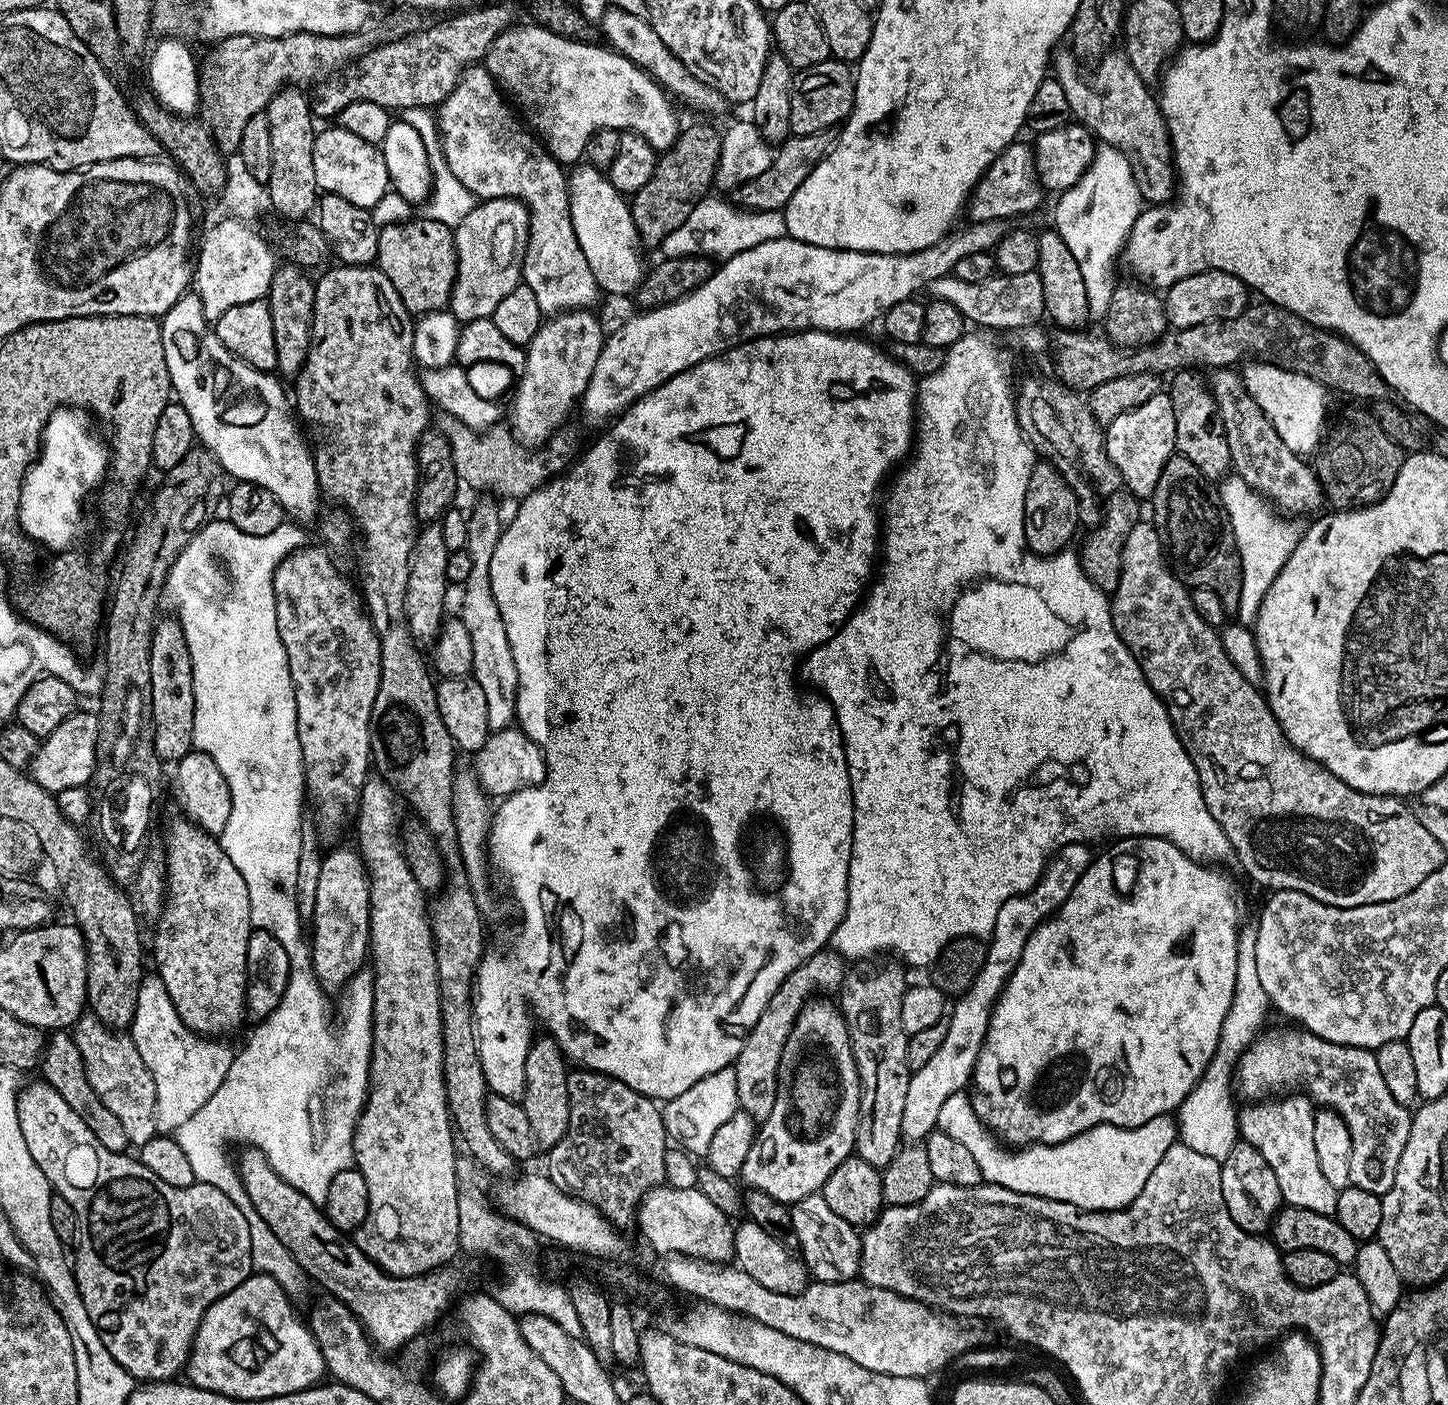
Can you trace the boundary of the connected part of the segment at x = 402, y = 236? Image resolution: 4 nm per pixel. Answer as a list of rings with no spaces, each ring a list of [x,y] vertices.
[[[427,218],[383,225],[375,263],[382,274],[390,278],[410,314],[431,314],[447,309],[456,281],[456,237],[449,225]]]

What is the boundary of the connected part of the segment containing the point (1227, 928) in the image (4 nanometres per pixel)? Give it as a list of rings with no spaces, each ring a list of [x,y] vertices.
[[[1126,836],[1117,839],[1115,843],[1116,845],[1113,848],[1106,849],[1101,856],[1099,853],[1093,859],[1092,865],[1086,870],[1086,874],[1082,874],[1082,878],[1078,878],[1078,886],[1074,886],[1070,898],[1066,898],[1066,902],[1062,902],[1059,910],[1049,920],[1043,920],[1034,930],[1034,934],[1030,934],[1030,938],[1026,942],[1026,950],[1022,950],[1022,958],[1018,958],[1018,966],[1014,966],[1014,974],[1010,974],[1002,994],[996,1000],[996,1008],[992,1011],[990,1026],[984,1039],[984,1048],[978,1054],[978,1062],[972,1071],[970,1095],[974,1106],[974,1114],[978,1114],[982,1123],[995,1133],[1005,1145],[1061,1144],[1099,1124],[1113,1124],[1119,1128],[1137,1128],[1146,1122],[1150,1122],[1150,1118],[1175,1113],[1186,1098],[1186,1094],[1190,1094],[1190,1090],[1194,1090],[1194,1086],[1202,1078],[1206,1066],[1214,1058],[1214,1050],[1218,1046],[1218,1038],[1222,1034],[1222,1022],[1226,1022],[1226,1014],[1230,1010],[1230,1002],[1234,998],[1236,971],[1238,970],[1238,938],[1240,937],[1242,919],[1240,920],[1240,900],[1236,897],[1236,888],[1232,885],[1230,877],[1223,876],[1220,873],[1223,871],[1219,867],[1209,866],[1199,860],[1192,860],[1182,850],[1178,850],[1178,846],[1171,844],[1169,840],[1154,838],[1153,836]]]

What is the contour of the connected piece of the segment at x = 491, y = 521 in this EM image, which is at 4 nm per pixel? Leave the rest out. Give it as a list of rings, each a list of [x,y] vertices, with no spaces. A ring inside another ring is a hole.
[[[480,498],[472,512],[467,513],[470,578],[466,578],[462,586],[464,597],[460,600],[458,619],[466,622],[466,630],[470,633],[474,653],[470,675],[478,682],[478,686],[482,686],[485,694],[489,729],[501,732],[504,728],[513,727],[516,718],[518,666],[514,666],[510,638],[506,638],[506,626],[502,622],[502,614],[498,610],[498,602],[494,602],[494,592],[490,586],[490,558],[494,558],[494,546],[498,546],[502,531],[502,520],[500,524],[500,512],[496,509],[495,502],[497,503],[492,498]]]

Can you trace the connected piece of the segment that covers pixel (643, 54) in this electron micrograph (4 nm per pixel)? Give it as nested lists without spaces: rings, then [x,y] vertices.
[[[608,7],[604,12],[604,17],[598,21],[598,28],[604,31],[607,47],[613,52],[621,52],[630,62],[634,62],[643,68],[665,92],[671,94],[677,101],[681,100],[684,104],[689,104],[698,112],[724,112],[730,108],[729,101],[724,99],[724,95],[710,86],[706,82],[698,82],[690,70],[678,59],[673,52],[668,49],[666,42],[654,34],[654,26],[638,14],[630,14],[621,8]]]

